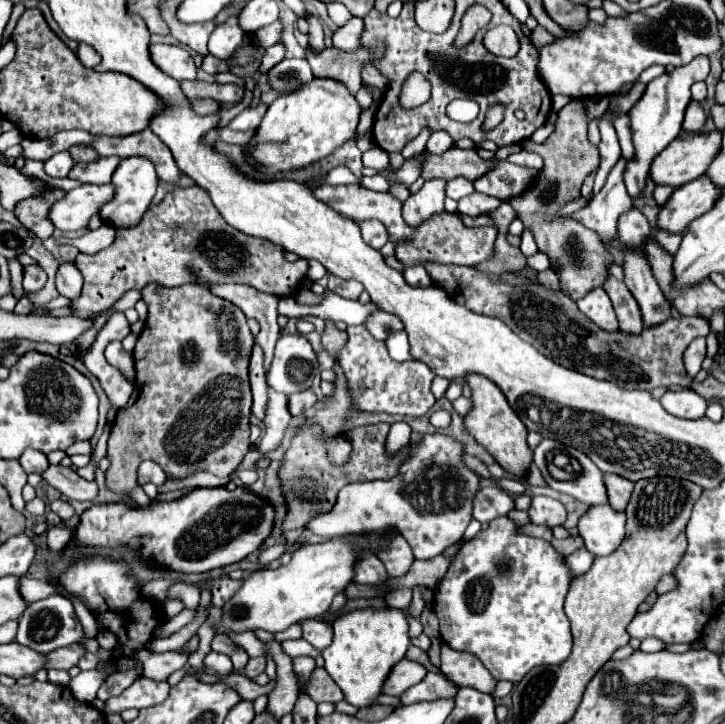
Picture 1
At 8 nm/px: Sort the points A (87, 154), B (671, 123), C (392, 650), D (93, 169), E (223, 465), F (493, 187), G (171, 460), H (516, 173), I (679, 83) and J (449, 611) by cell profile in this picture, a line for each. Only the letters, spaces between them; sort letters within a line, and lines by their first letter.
A
B I
C
D
E G
F H
J

